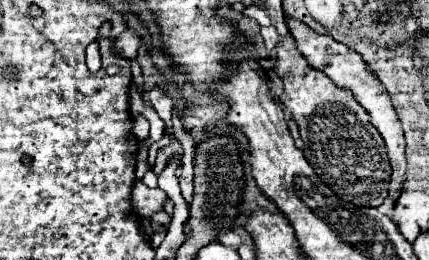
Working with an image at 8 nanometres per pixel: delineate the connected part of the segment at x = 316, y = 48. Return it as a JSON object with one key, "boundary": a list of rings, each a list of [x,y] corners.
{"boundary":[[[286,18],[286,26],[290,30],[290,34],[296,40],[298,52],[308,60],[310,66],[314,66],[316,70],[322,70],[336,86],[346,88],[352,92],[352,96],[362,104],[362,108],[366,108],[366,112],[370,114],[370,122],[378,128],[380,136],[386,142],[386,150],[388,150],[388,158],[392,164],[392,180],[390,180],[390,194],[396,194],[402,188],[404,182],[404,174],[406,174],[406,158],[404,158],[404,132],[402,132],[402,124],[398,120],[398,114],[392,106],[390,94],[386,92],[386,88],[382,86],[382,82],[374,76],[374,72],[366,66],[366,62],[362,60],[360,54],[356,54],[354,50],[348,50],[348,46],[336,42],[332,36],[322,36],[316,34],[314,30],[310,30],[304,22]]]}

